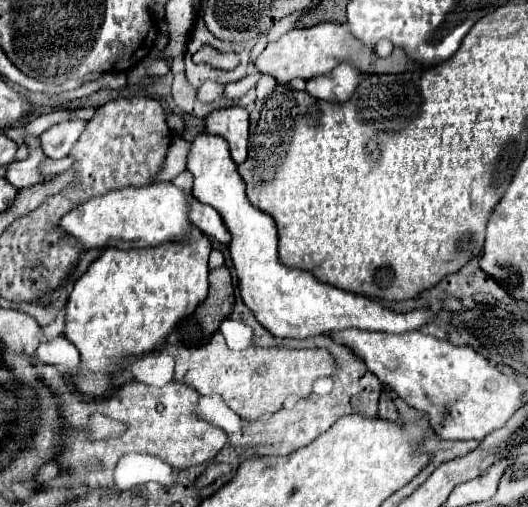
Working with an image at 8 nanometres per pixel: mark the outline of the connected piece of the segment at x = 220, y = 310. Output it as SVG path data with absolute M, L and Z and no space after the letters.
M218 267L210 271L210 293L206 301L194 311L194 317L202 325L206 335L218 331L220 323L232 313L234 307L234 289L230 281L230 271L226 267Z

